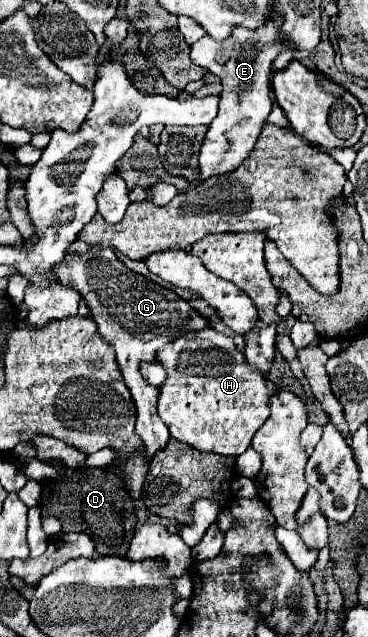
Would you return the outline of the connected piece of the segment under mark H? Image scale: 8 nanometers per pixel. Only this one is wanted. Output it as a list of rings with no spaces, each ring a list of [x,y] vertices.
[[[213,328],[183,334],[183,338],[159,350],[157,362],[167,370],[167,380],[159,388],[157,412],[171,436],[199,452],[243,454],[259,426],[269,418],[273,390],[267,378],[247,362],[233,338]]]

